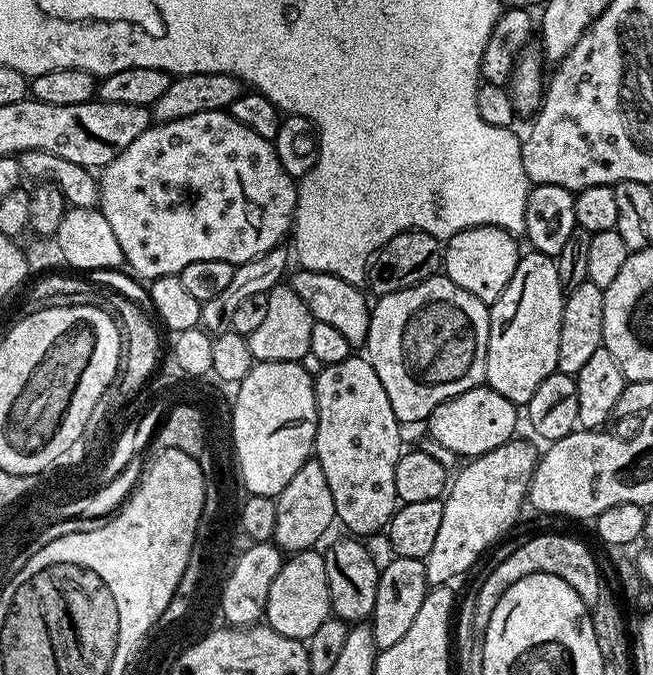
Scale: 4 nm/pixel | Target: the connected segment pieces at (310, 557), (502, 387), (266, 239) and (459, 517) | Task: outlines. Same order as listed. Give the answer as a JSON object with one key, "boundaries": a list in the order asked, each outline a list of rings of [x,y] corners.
{"boundaries":[[[[319,551],[291,553],[270,582],[270,594],[264,607],[267,627],[286,638],[307,642],[330,618],[330,586],[326,582],[326,562]]],[[[528,250],[521,255],[506,290],[490,305],[484,379],[487,387],[498,390],[502,398],[510,398],[512,404],[528,405],[534,390],[558,369],[558,334],[565,295],[555,259]]],[[[210,110],[202,114],[190,114],[190,118],[178,118],[174,122],[153,123],[152,127],[145,130],[139,138],[134,138],[134,142],[130,142],[130,146],[126,146],[126,150],[122,150],[118,158],[114,158],[114,162],[107,164],[98,176],[98,207],[118,237],[124,264],[132,267],[138,275],[145,276],[145,281],[148,282],[163,276],[179,276],[182,269],[190,266],[190,262],[202,262],[202,258],[218,258],[222,262],[238,265],[250,258],[266,254],[283,241],[280,239],[287,232],[289,235],[294,224],[297,195],[298,188],[293,177],[288,176],[286,170],[282,170],[282,162],[278,162],[275,143],[262,138],[262,134],[254,134],[250,126],[242,126],[242,122],[234,119],[228,110],[223,112]]],[[[520,439],[507,440],[498,446],[498,450],[471,457],[465,463],[468,465],[464,469],[461,467],[455,473],[457,476],[451,477],[443,497],[444,509],[438,535],[430,554],[423,561],[429,585],[451,585],[455,576],[470,571],[476,559],[515,526],[520,507],[525,507],[528,483],[532,481],[538,459],[538,448],[536,452],[530,441]]]]}

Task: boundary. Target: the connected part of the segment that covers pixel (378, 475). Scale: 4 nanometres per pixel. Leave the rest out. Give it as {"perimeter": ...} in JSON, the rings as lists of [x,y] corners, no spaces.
{"perimeter":[[[345,362],[343,364],[325,364],[317,371],[314,376],[316,386],[316,442],[314,445],[314,458],[322,466],[322,474],[326,474],[326,482],[330,485],[330,494],[334,494],[334,510],[336,511],[336,520],[344,523],[349,533],[355,534],[360,538],[368,538],[371,532],[376,532],[387,525],[392,513],[398,507],[396,499],[396,487],[394,486],[394,470],[402,455],[400,448],[400,431],[402,425],[396,419],[394,410],[390,406],[390,398],[386,398],[386,390],[382,390],[382,382],[378,382],[378,374],[374,374],[374,366],[367,362],[361,364],[352,364]]]}

